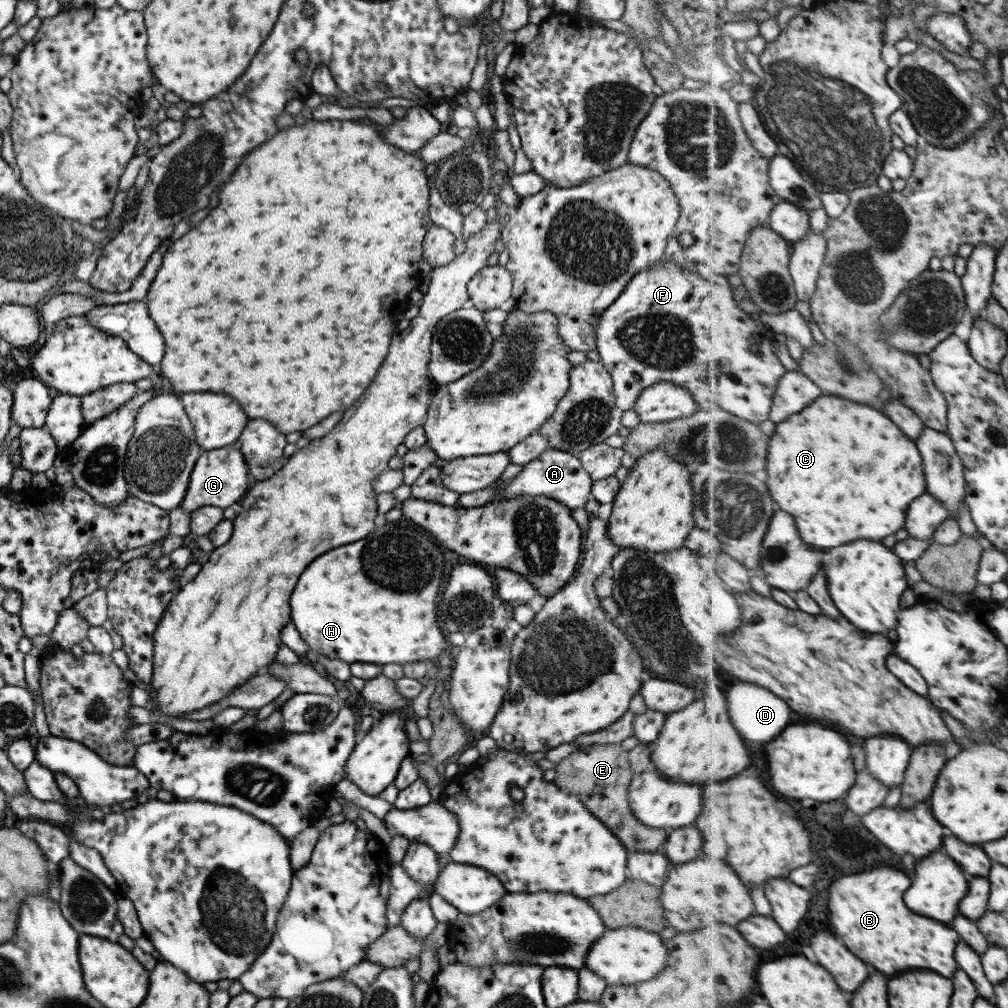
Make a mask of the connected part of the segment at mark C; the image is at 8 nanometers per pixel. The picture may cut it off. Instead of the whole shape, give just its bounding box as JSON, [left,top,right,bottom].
[770,394,928,548]

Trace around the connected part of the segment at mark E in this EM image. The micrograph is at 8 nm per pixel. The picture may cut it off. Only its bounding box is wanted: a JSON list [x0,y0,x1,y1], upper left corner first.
[553,743,668,854]

